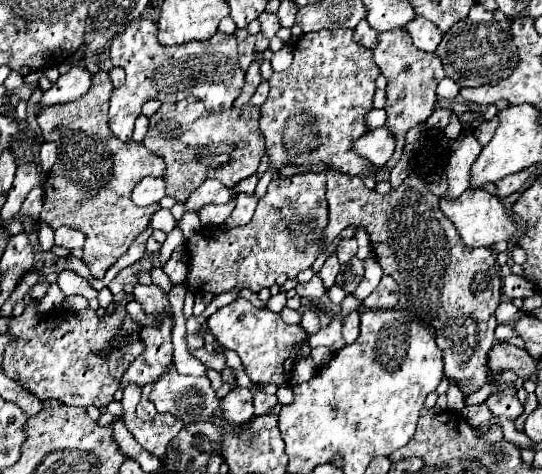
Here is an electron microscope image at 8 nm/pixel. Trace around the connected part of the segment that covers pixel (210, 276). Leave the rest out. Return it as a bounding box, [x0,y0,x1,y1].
[186,173,326,295]

